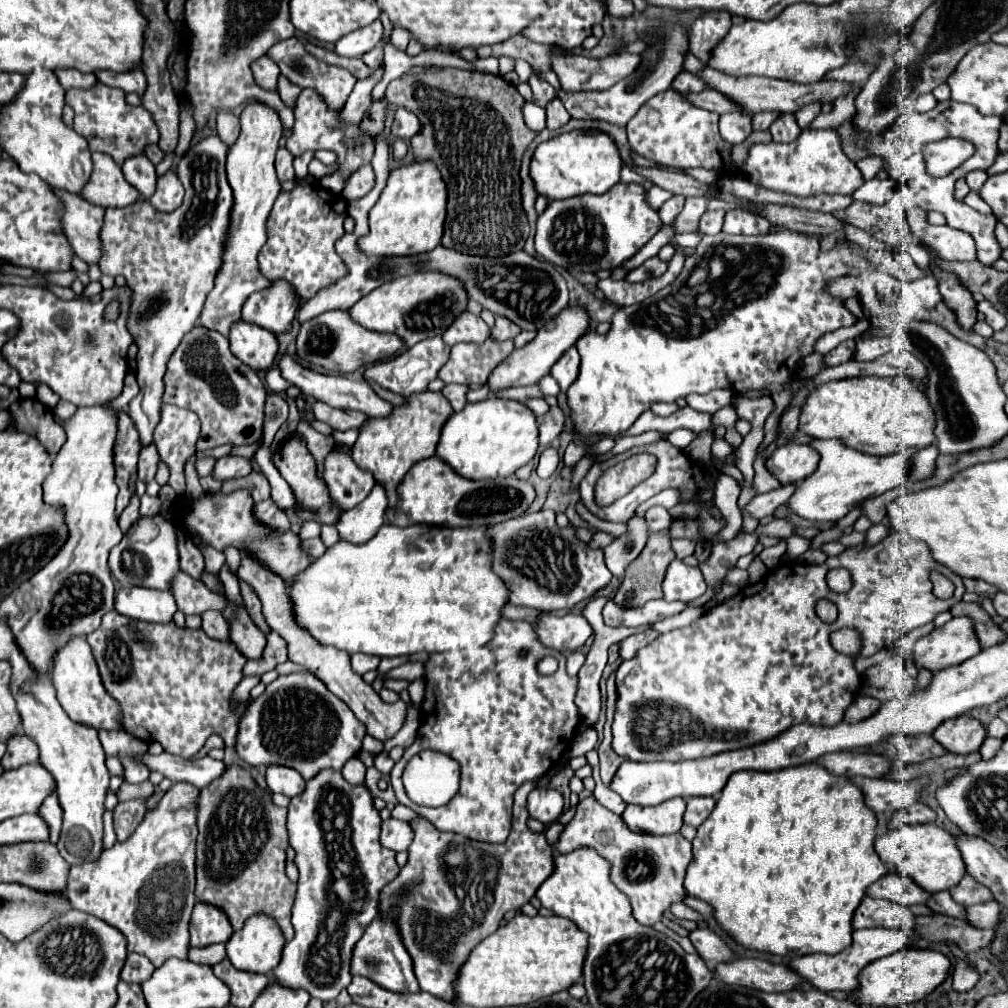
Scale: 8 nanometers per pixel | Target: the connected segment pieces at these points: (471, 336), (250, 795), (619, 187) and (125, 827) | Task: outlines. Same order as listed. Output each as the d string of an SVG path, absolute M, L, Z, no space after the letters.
M463 312L443 334L443 340L447 342L447 346L455 346L459 342L473 342L473 344L481 344L485 342L485 338L489 338L491 328L483 322L483 318L471 314L471 312Z
M229 764L225 774L199 790L197 800L197 888L195 896L199 902L211 904L225 912L233 930L241 930L247 918L253 914L267 914L277 922L285 940L293 938L291 926L291 906L295 900L295 884L285 876L285 848L287 828L285 828L287 808L277 808L271 800L271 794L255 784L251 774L237 764Z
M619 182L601 196L583 194L551 200L545 212L537 218L535 250L547 262L565 270L613 270L637 254L661 226L659 212L647 202L647 190L641 184Z
M129 800L129 802L119 802L113 818L115 818L115 832L117 832L117 840L125 842L125 838L129 838L129 834L133 834L133 830L141 824L141 818L145 816L145 800Z

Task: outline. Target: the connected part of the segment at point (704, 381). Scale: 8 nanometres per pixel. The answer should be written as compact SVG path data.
M697 230L697 234L701 236L701 242L697 244L695 252L685 258L681 272L669 286L665 286L657 294L649 296L641 304L631 304L631 306L619 308L619 312L613 316L613 324L607 334L591 332L591 334L585 334L577 342L577 350L581 354L581 372L579 372L579 378L567 390L567 402L571 406L571 416L573 416L575 428L583 440L591 434L617 434L617 432L627 430L643 410L649 410L651 402L675 402L677 398L685 398L687 394L693 394L693 392L707 394L717 388L725 388L735 394L743 394L749 390L763 390L763 392L773 394L773 392L785 390L785 384L795 374L799 360L813 354L813 346L815 346L817 338L821 338L827 332L833 332L837 328L851 326L857 322L857 318L845 308L845 300L833 298L827 292L827 284L837 276L859 276L861 272L877 268L863 256L861 246L851 240L839 242L835 248L823 252L823 258L819 258L819 252L821 252L819 234L801 234L801 232L789 232L789 230L767 232L767 234L759 234L759 236L733 236L733 234L725 234L725 232L709 236L709 234L701 234L701 230Z

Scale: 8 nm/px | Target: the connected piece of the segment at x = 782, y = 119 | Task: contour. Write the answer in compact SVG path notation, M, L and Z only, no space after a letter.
M781 114L781 116L771 124L769 132L771 132L771 136L773 136L773 142L793 142L793 140L801 134L801 128L797 126L793 114Z

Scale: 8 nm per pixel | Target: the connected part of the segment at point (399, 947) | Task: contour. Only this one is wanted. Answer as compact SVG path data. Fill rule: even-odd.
M377 916L367 928L363 938L357 942L353 950L353 960L351 960L351 974L365 976L379 986L391 990L391 992L419 992L417 978L413 974L413 962L395 930L395 924L387 916Z

